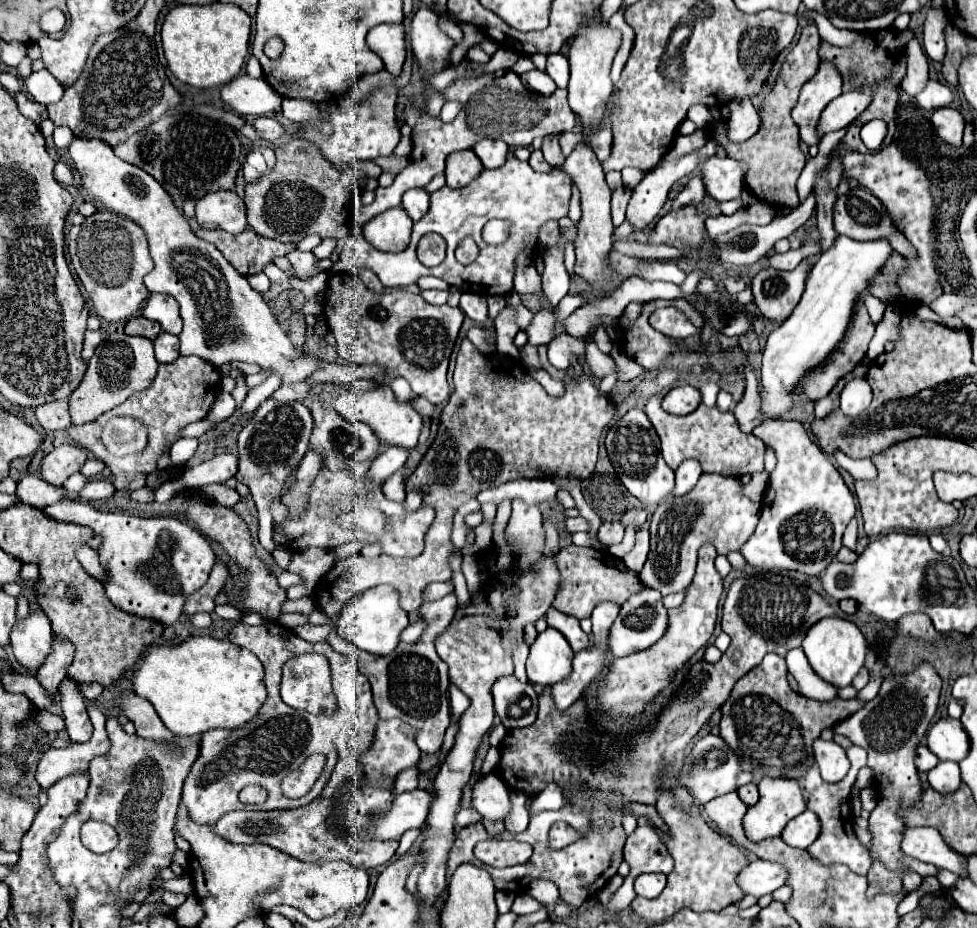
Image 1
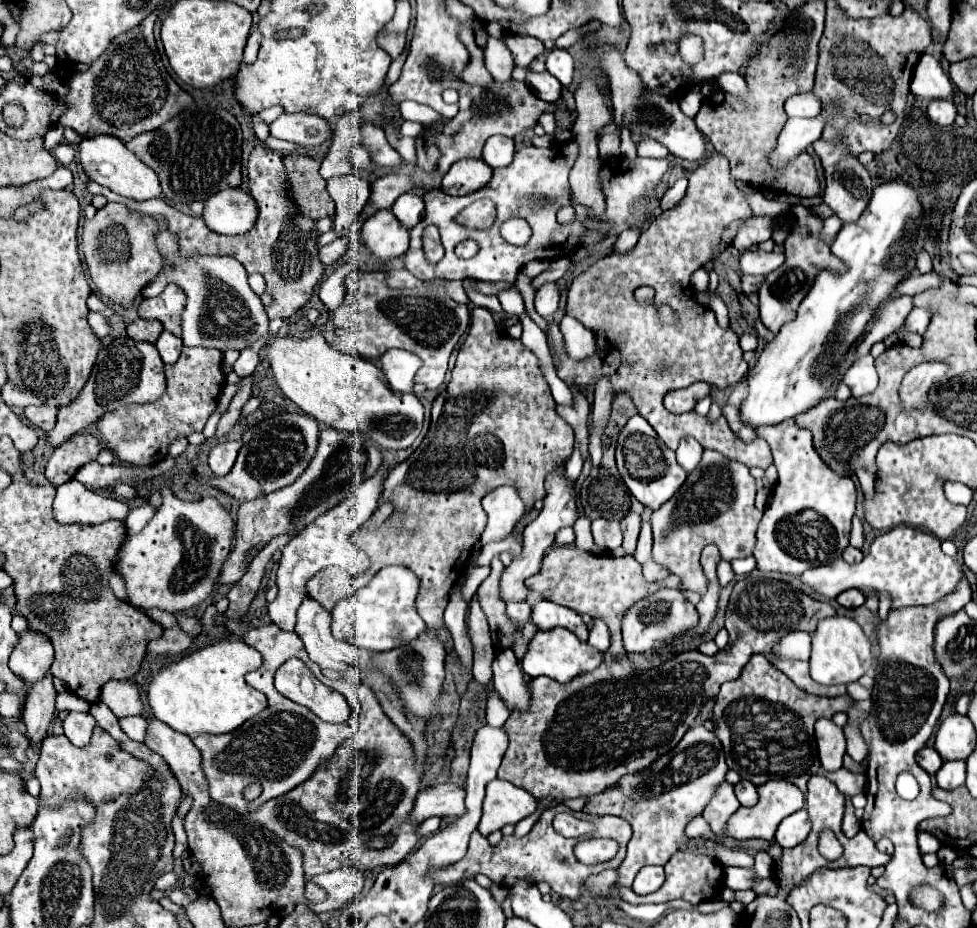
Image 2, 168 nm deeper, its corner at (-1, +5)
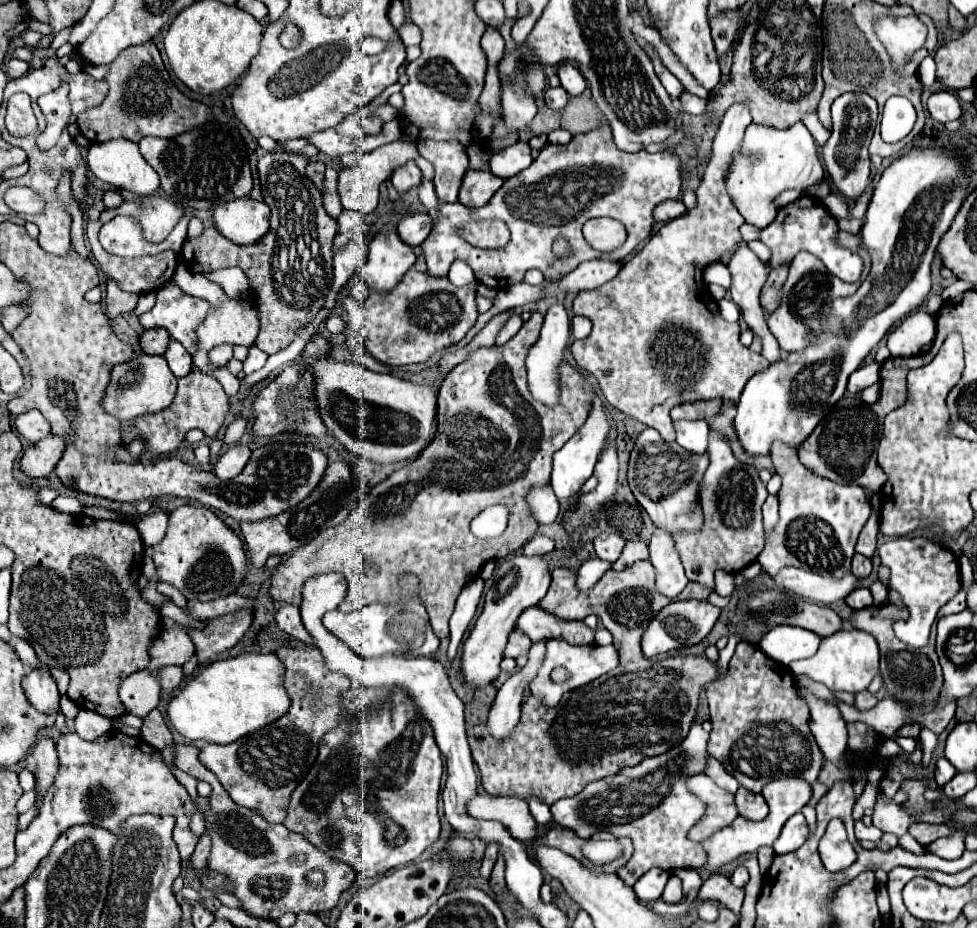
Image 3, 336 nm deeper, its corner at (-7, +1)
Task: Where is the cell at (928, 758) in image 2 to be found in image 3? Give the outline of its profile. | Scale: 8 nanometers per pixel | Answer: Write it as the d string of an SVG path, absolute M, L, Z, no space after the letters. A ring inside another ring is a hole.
M942 757L942 759L938 759L938 763L936 763L936 771L934 771L934 777L936 777L936 783L942 787L942 785L946 785L952 777L956 775L956 769L954 769L954 765L946 759L946 757Z

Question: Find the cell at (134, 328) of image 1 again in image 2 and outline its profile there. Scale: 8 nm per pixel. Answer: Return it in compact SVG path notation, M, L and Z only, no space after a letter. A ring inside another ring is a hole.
M136 319L134 323L128 325L128 337L136 341L146 341L154 343L160 333L162 333L162 323L160 321L148 321L148 319Z

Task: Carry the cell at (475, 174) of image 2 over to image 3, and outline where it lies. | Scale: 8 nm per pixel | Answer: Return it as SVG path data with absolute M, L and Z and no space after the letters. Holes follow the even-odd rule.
M468 169L460 185L458 201L466 207L482 207L500 189L500 185L502 185L502 179L492 175L490 171Z

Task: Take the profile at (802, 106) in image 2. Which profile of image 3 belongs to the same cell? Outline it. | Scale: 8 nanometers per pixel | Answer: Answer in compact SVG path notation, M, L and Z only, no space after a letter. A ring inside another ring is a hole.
M808 113L808 115L804 115L804 117L802 117L802 123L808 127L808 131L812 133L812 137L816 139L816 143L818 143L820 147L828 141L830 131L824 129L824 125L820 123L820 119L818 119L816 113Z

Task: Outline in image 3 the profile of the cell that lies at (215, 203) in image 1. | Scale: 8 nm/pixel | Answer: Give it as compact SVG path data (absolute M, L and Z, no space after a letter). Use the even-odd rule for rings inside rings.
M250 197L228 201L214 209L216 229L236 245L250 245L260 241L270 227L270 209L264 201Z

